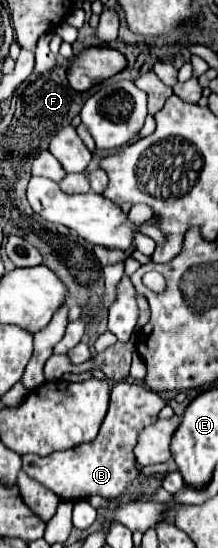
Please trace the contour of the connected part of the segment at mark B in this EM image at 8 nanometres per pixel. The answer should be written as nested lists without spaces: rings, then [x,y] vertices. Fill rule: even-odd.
[[[119,382],[111,390],[109,412],[93,442],[75,446],[65,452],[53,452],[49,456],[25,454],[21,456],[23,470],[33,480],[53,490],[61,500],[85,500],[89,496],[101,496],[107,500],[119,498],[139,476],[133,454],[137,436],[145,426],[157,420],[157,414],[165,404],[167,402],[157,392],[151,392],[137,384]]]

